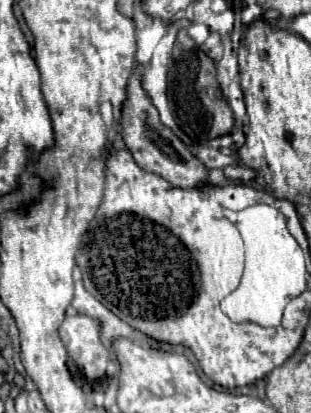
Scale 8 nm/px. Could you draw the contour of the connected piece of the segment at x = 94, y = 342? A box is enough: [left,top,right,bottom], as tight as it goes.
[60,315,108,381]

